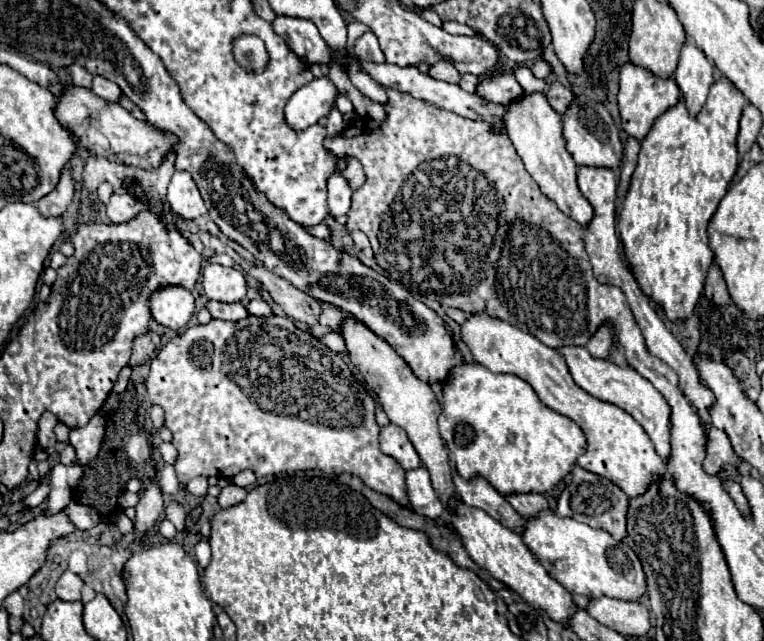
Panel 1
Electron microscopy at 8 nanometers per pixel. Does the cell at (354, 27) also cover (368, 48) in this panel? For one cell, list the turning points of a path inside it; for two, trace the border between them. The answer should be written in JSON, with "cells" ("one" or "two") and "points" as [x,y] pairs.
{"cells":"two","points":[[350,49],[354,48],[356,41],[369,30]]}

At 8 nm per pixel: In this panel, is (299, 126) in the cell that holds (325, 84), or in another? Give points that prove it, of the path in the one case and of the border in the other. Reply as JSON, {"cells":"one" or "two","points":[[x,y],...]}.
{"cells":"one","points":[[296,118]]}

